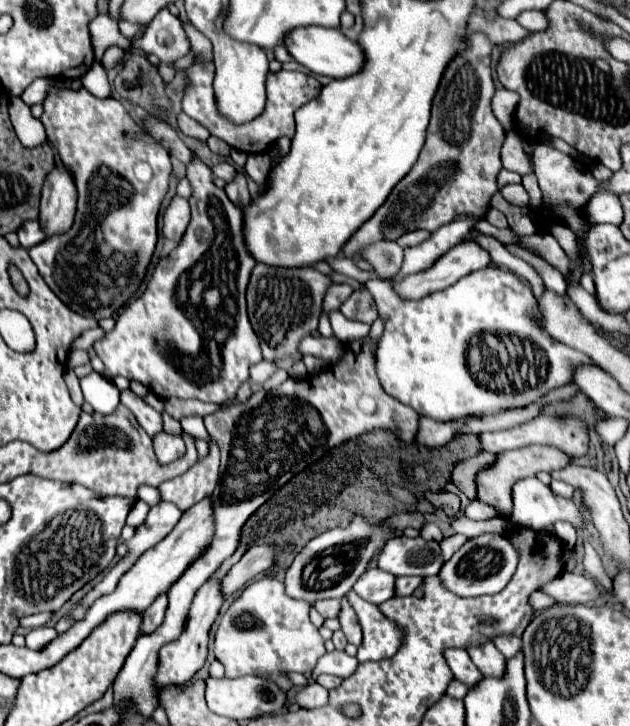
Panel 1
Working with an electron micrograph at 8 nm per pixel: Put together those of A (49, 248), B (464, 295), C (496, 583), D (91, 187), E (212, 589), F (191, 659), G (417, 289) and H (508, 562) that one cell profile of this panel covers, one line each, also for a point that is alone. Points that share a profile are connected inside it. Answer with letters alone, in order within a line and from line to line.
A D
B
C H
E F
G

